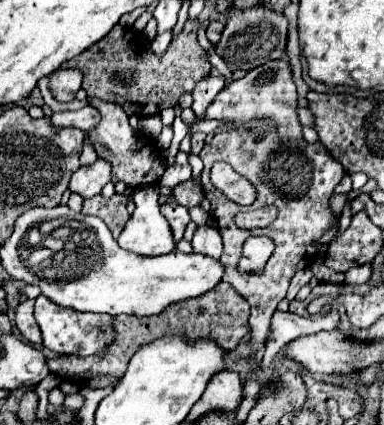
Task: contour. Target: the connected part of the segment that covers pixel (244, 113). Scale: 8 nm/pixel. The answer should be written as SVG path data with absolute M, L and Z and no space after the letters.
M268 61L256 69L252 69L246 77L228 83L210 103L210 109L202 119L218 119L218 121L230 121L230 123L248 123L254 119L266 121L272 127L276 125L276 131L280 139L300 139L300 121L296 115L296 85L292 81L292 71L288 61Z

